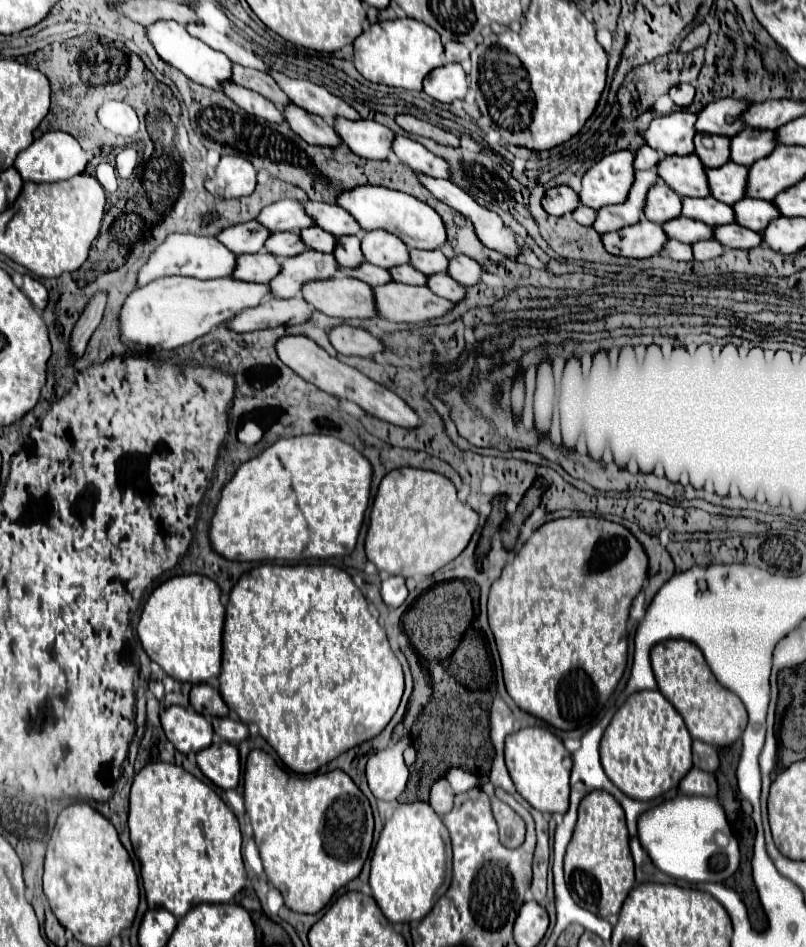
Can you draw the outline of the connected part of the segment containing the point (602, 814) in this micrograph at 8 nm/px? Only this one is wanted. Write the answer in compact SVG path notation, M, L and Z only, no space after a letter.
M592 791L590 795L586 795L580 803L574 837L564 859L566 885L580 907L600 917L620 913L624 899L634 887L634 861L628 841L630 837L620 803L604 791Z

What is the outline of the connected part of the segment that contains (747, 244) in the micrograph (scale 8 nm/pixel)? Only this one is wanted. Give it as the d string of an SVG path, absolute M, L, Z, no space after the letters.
M738 223L732 225L718 225L714 227L716 239L730 249L752 249L762 245L762 235L756 231L748 231L748 227L740 227Z

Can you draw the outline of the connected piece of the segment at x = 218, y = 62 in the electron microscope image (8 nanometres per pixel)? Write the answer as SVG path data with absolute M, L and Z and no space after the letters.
M160 21L160 23L154 23L150 27L146 27L146 33L148 33L148 39L152 41L154 49L158 51L158 55L174 65L176 69L180 69L186 77L190 77L192 81L208 87L208 89L220 89L222 91L222 83L232 83L232 63L230 59L220 53L220 51L214 51L212 47L208 47L204 41L192 37L186 27L178 25L176 21Z

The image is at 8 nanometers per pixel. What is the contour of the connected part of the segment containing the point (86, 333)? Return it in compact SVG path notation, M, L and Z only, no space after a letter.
M96 293L96 295L90 299L90 303L88 303L84 315L80 317L80 321L76 323L74 333L72 333L72 349L70 349L70 351L72 351L74 355L80 355L80 353L86 349L86 343L88 343L90 335L94 333L94 329L98 327L100 319L102 319L104 305L106 305L106 295L102 295L102 293Z

